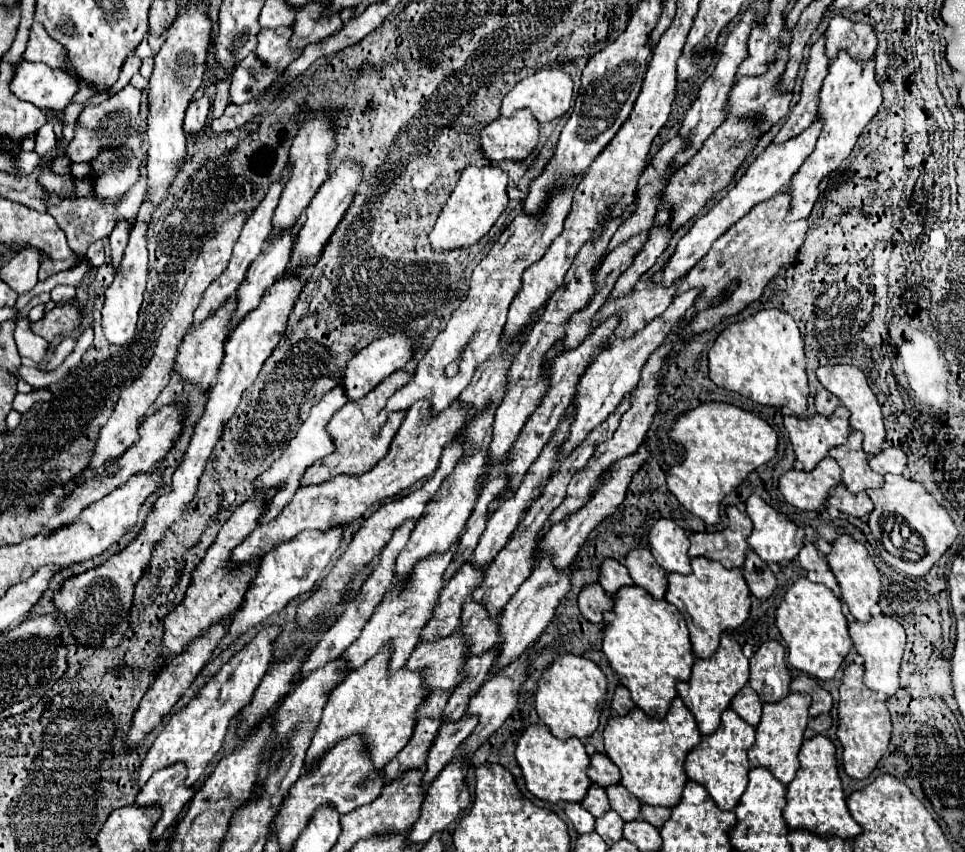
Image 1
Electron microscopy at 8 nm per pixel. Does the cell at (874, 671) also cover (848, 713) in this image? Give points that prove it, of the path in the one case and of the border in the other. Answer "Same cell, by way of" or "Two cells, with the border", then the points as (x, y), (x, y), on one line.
Two cells, with the border (863, 666), (865, 685), (871, 691), (874, 691), (876, 694), (878, 694), (878, 696), (881, 699), (886, 699), (887, 701)

